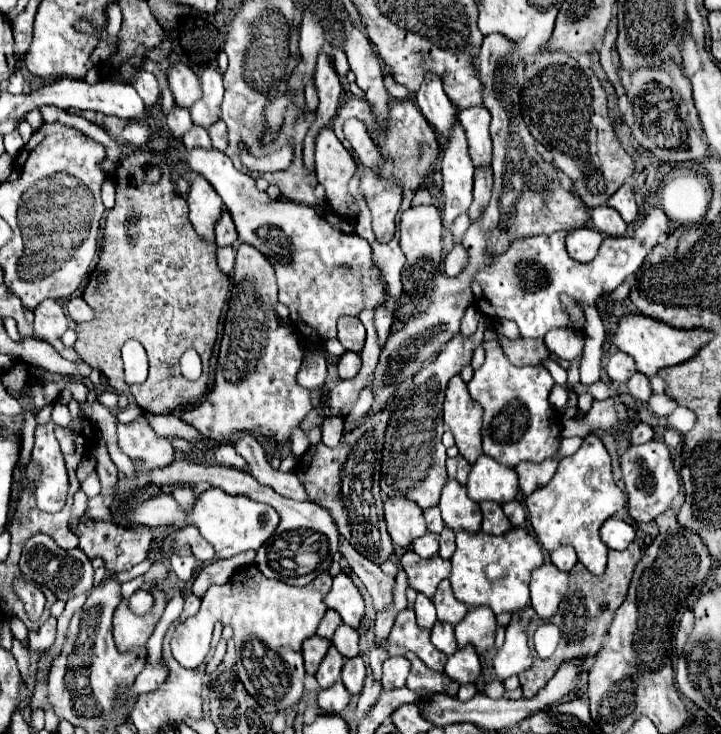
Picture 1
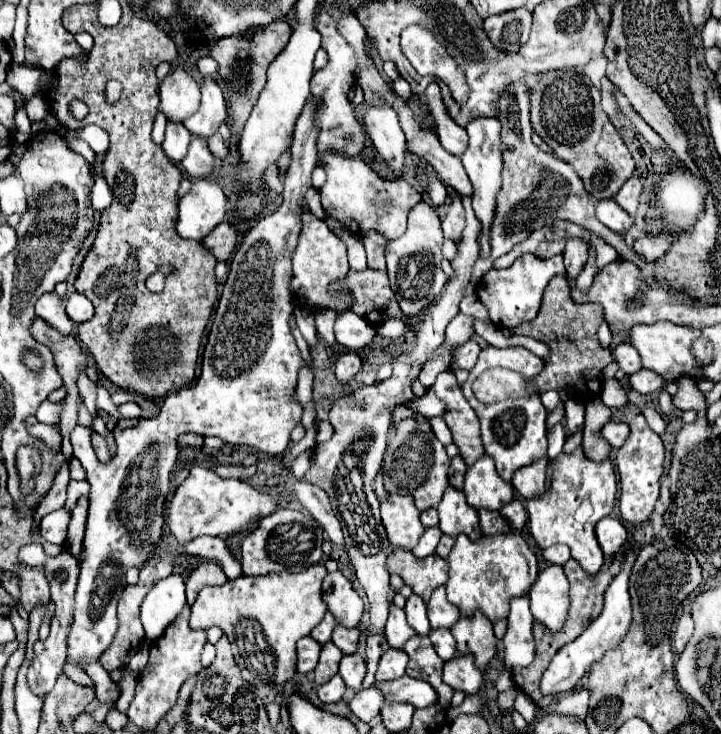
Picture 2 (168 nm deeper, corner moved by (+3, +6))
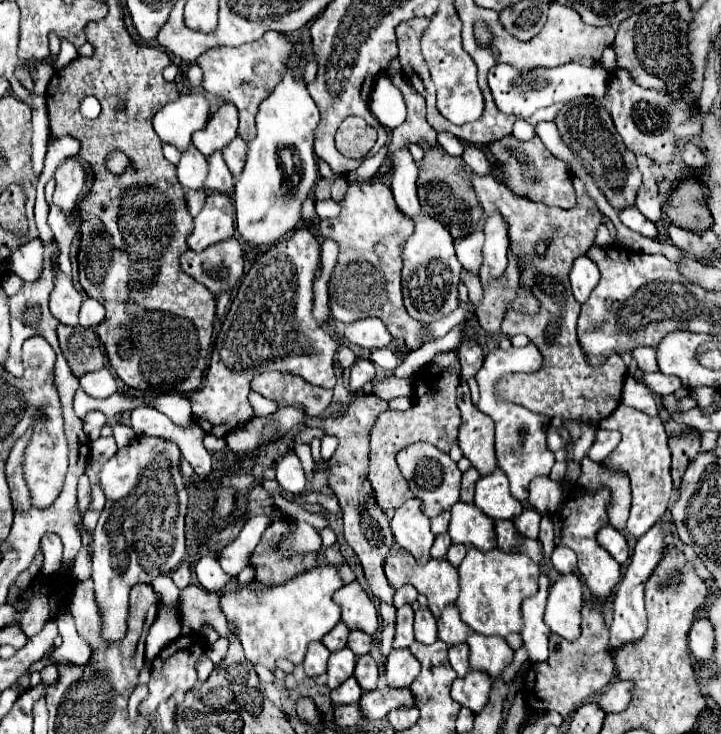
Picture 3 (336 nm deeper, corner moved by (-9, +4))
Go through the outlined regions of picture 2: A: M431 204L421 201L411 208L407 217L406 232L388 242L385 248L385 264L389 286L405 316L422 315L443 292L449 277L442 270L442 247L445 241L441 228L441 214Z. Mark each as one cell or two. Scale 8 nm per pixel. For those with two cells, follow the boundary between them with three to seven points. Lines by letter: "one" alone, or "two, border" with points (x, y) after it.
A: one

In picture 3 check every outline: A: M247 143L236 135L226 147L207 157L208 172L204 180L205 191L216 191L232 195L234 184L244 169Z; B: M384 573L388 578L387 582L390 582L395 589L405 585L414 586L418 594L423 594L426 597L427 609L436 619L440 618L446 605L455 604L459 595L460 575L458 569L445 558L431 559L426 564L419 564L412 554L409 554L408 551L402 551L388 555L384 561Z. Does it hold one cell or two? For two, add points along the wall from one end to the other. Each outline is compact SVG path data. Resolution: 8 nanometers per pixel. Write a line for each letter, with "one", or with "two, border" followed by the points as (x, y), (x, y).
A: two, border (221, 151), (225, 164), (235, 180)
B: one

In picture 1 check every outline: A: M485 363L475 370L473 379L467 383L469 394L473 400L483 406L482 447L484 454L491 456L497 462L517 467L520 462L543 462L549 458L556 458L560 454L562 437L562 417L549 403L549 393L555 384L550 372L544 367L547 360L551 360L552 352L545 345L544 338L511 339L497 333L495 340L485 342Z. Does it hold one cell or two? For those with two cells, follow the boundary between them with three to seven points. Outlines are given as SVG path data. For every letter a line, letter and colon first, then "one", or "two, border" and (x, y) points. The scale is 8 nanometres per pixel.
A: two, border (495, 339), (504, 355), (515, 365), (541, 365), (543, 367)

